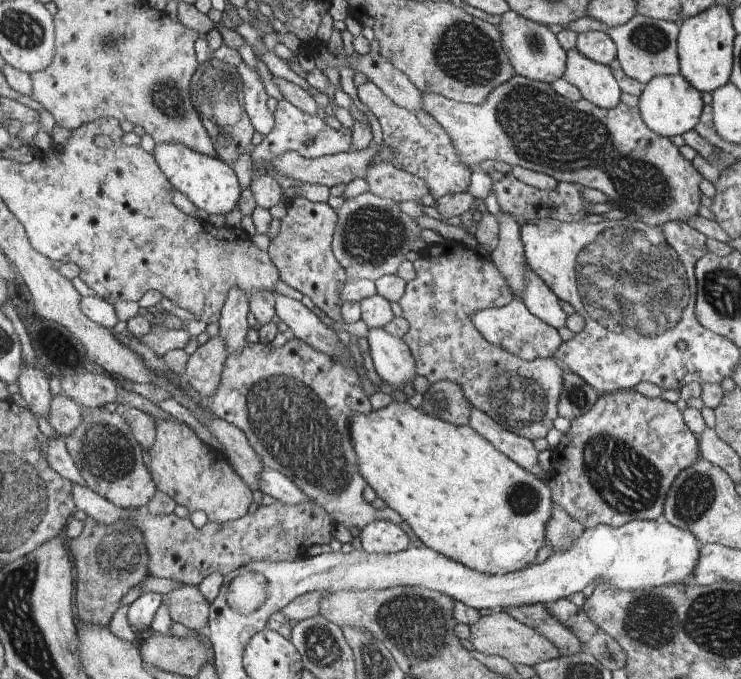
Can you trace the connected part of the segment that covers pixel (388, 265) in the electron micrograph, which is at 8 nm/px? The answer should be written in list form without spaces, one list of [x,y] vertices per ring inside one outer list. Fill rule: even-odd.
[[[362,193],[355,198],[346,199],[337,210],[337,223],[333,234],[332,248],[348,276],[354,278],[378,279],[384,275],[396,275],[398,266],[404,262],[410,246],[416,238],[421,238],[422,229],[407,213],[404,213],[394,199],[380,198],[372,193]]]

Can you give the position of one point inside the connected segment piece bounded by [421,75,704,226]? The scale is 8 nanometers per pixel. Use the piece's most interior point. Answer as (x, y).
(525, 123)

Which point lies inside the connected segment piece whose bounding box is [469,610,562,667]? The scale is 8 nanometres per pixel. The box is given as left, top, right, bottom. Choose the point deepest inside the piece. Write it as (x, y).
(500, 634)

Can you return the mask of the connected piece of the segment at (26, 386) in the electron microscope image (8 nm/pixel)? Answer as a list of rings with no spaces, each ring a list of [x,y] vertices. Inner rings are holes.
[[[24,361],[19,381],[20,394],[26,400],[29,410],[37,415],[47,418],[51,405],[49,379],[42,369]]]

